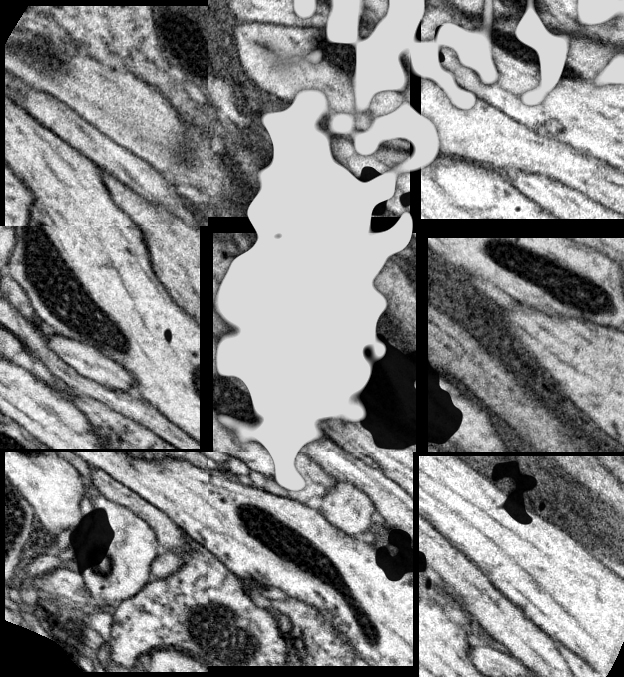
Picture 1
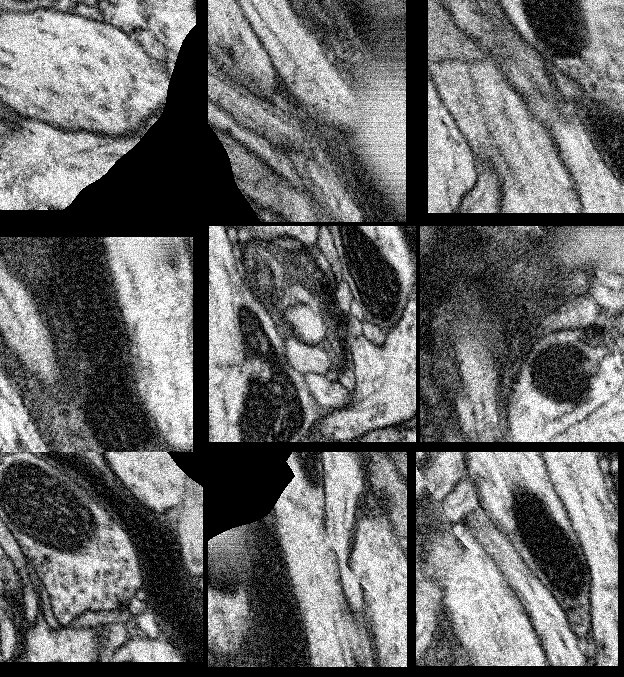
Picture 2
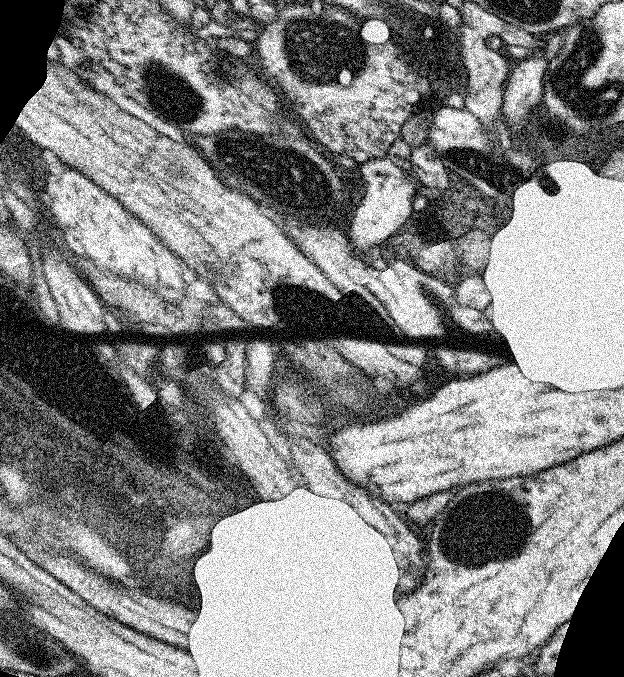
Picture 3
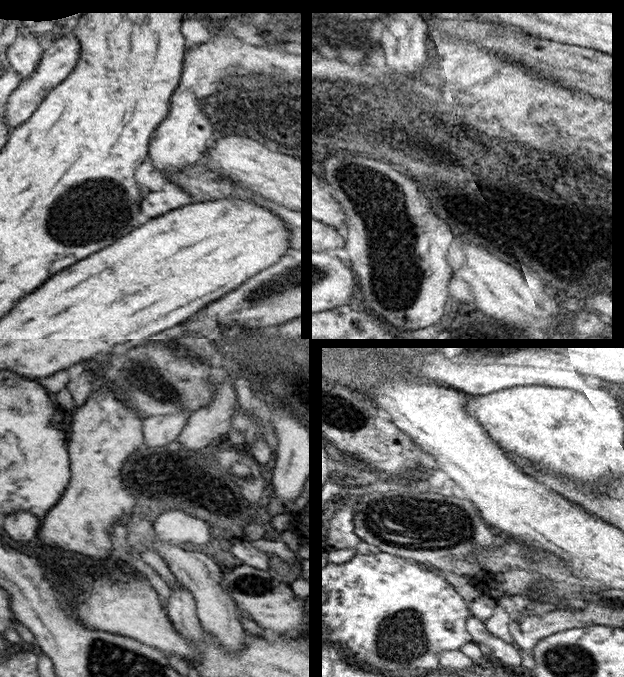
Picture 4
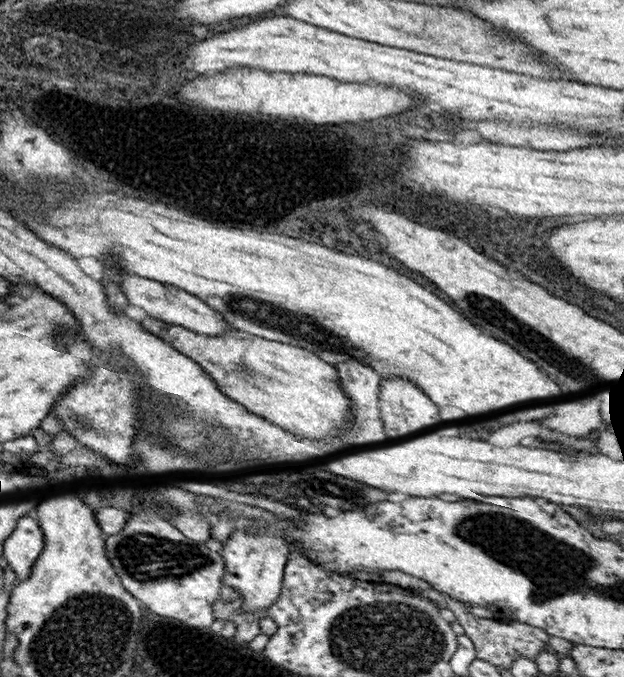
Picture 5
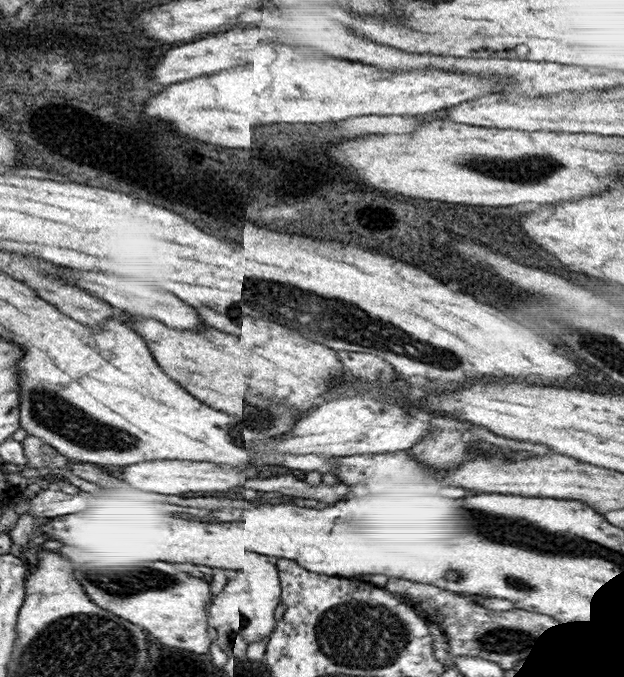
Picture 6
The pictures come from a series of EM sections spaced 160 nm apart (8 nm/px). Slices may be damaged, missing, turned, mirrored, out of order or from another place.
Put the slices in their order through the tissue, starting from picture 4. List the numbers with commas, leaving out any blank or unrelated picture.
4, 3, 2, 5, 6, 1

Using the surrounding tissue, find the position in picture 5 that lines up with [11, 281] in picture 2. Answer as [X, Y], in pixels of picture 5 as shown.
[569, 201]

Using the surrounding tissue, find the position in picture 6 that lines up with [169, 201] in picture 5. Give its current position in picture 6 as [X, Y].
[185, 212]

